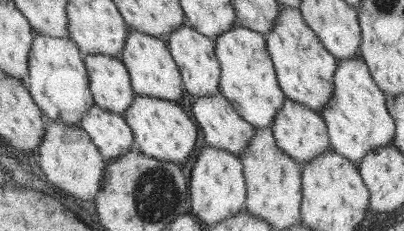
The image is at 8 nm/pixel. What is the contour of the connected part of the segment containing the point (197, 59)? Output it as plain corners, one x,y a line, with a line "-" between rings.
182,23
172,31
167,41
169,51
181,71
185,90
194,97
220,95
221,65
217,59
216,41
205,33
198,32
188,23

